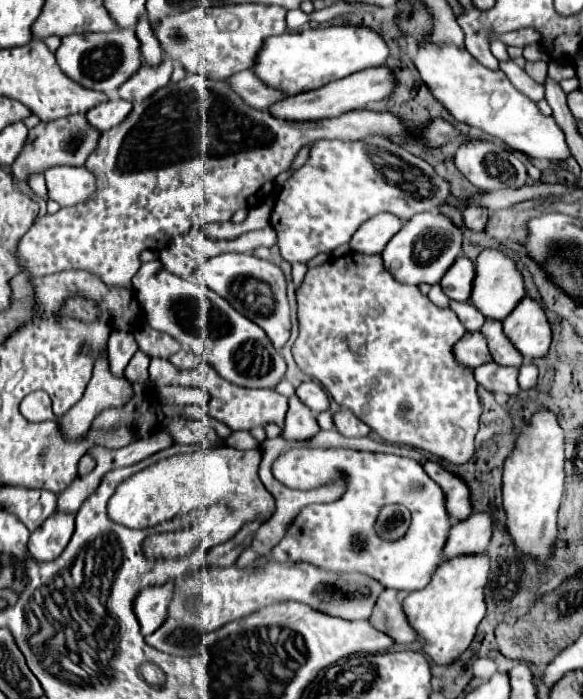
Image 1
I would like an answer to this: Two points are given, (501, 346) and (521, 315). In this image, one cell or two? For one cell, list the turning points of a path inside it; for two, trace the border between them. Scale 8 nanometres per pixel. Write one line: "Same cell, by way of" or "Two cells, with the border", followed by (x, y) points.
Two cells, with the border (502, 323), (502, 330), (505, 332), (505, 335), (510, 339), (510, 342), (512, 342), (514, 348), (517, 348), (518, 352), (525, 358), (525, 361)

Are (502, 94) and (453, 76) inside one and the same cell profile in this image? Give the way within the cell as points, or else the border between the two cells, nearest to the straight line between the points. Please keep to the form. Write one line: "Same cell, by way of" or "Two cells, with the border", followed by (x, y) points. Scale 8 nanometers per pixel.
Same cell, by way of (479, 70)

